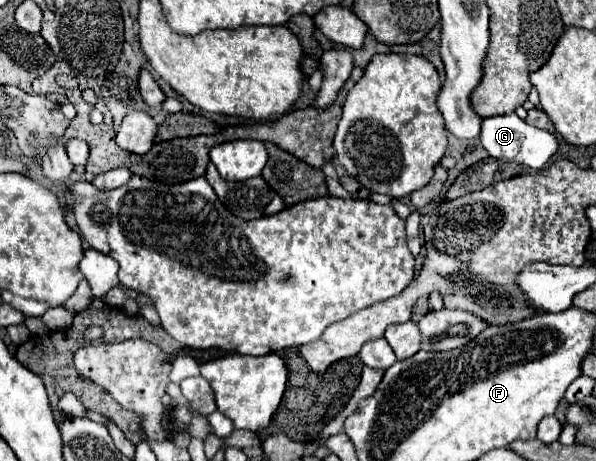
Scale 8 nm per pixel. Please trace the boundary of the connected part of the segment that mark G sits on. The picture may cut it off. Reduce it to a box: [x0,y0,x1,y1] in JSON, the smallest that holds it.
[479,112,559,170]

